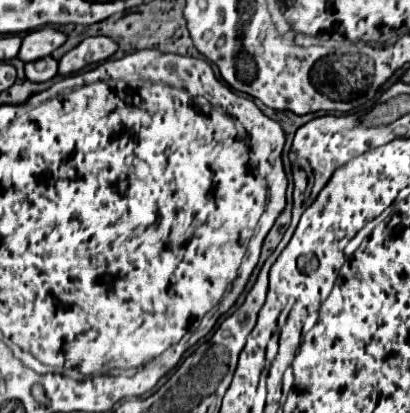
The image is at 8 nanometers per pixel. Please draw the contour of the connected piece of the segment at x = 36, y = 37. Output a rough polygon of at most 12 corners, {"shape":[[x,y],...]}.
{"shape":[[39,28],[23,38],[19,58],[35,62],[67,40],[53,28]]}

